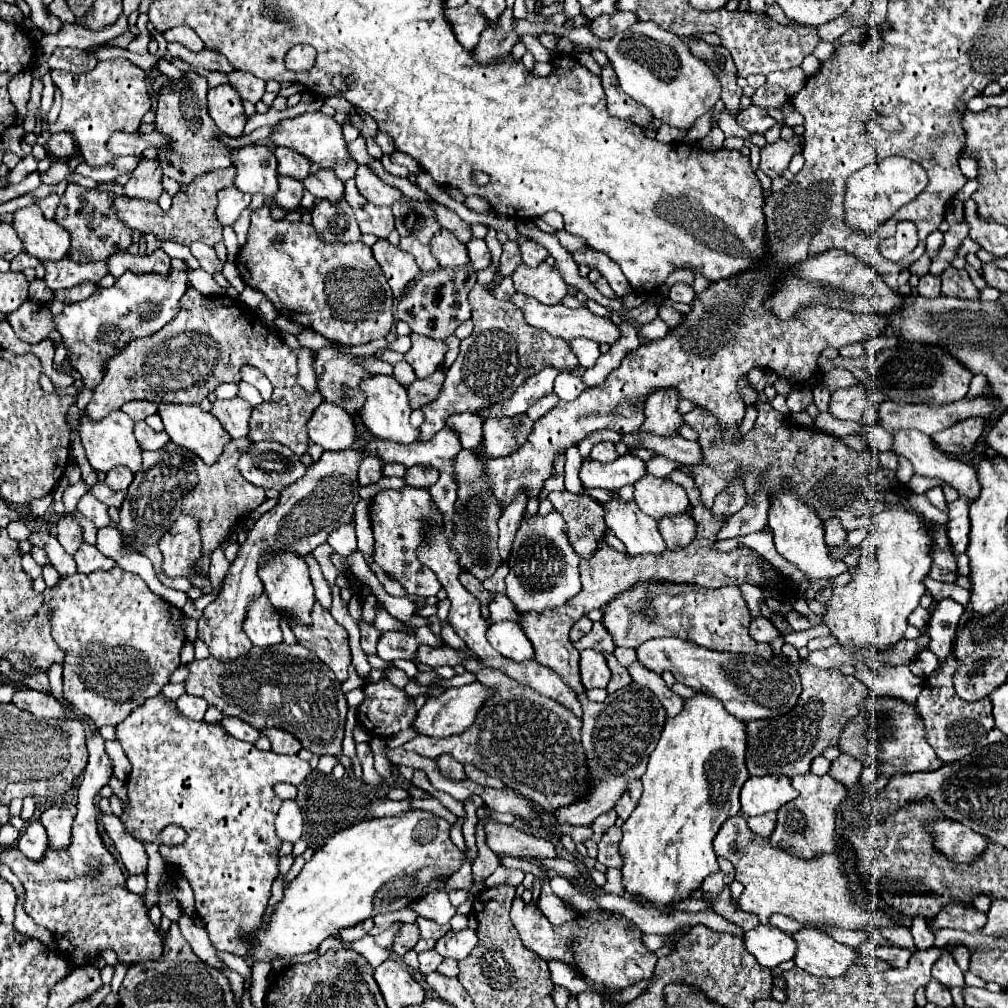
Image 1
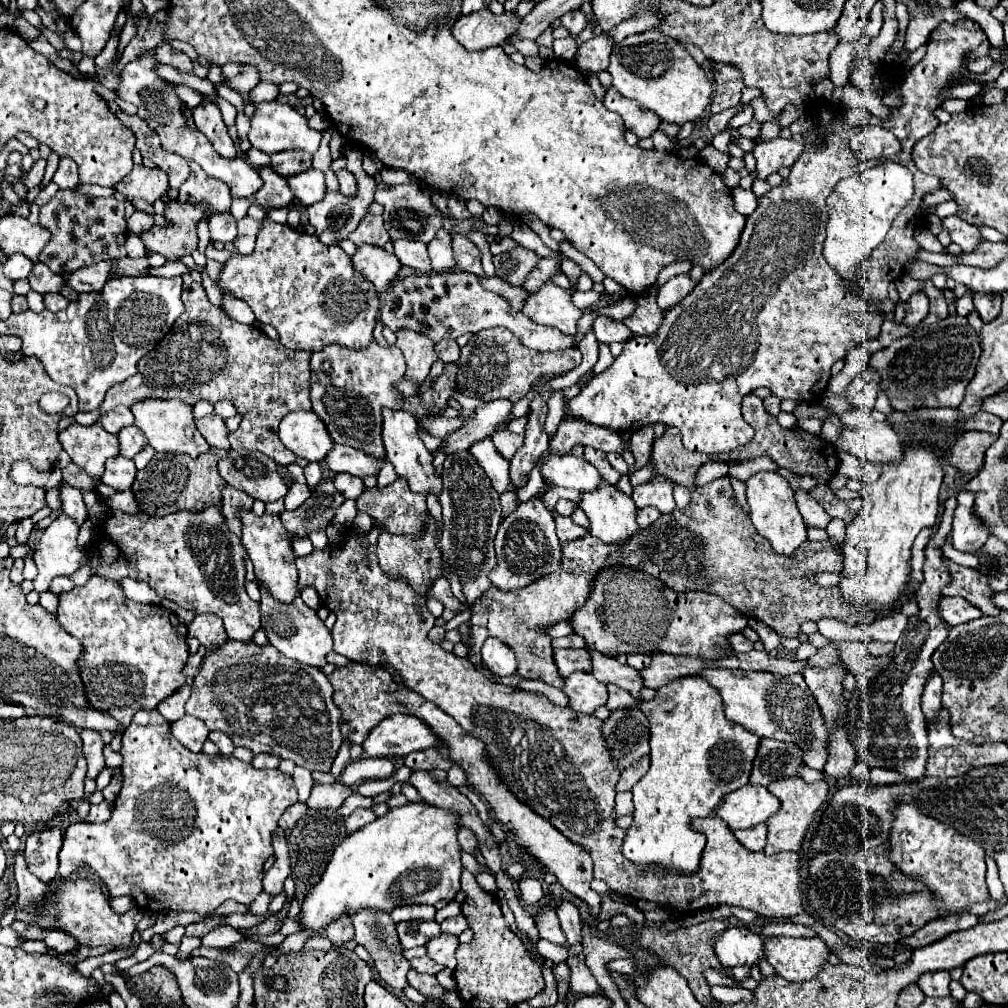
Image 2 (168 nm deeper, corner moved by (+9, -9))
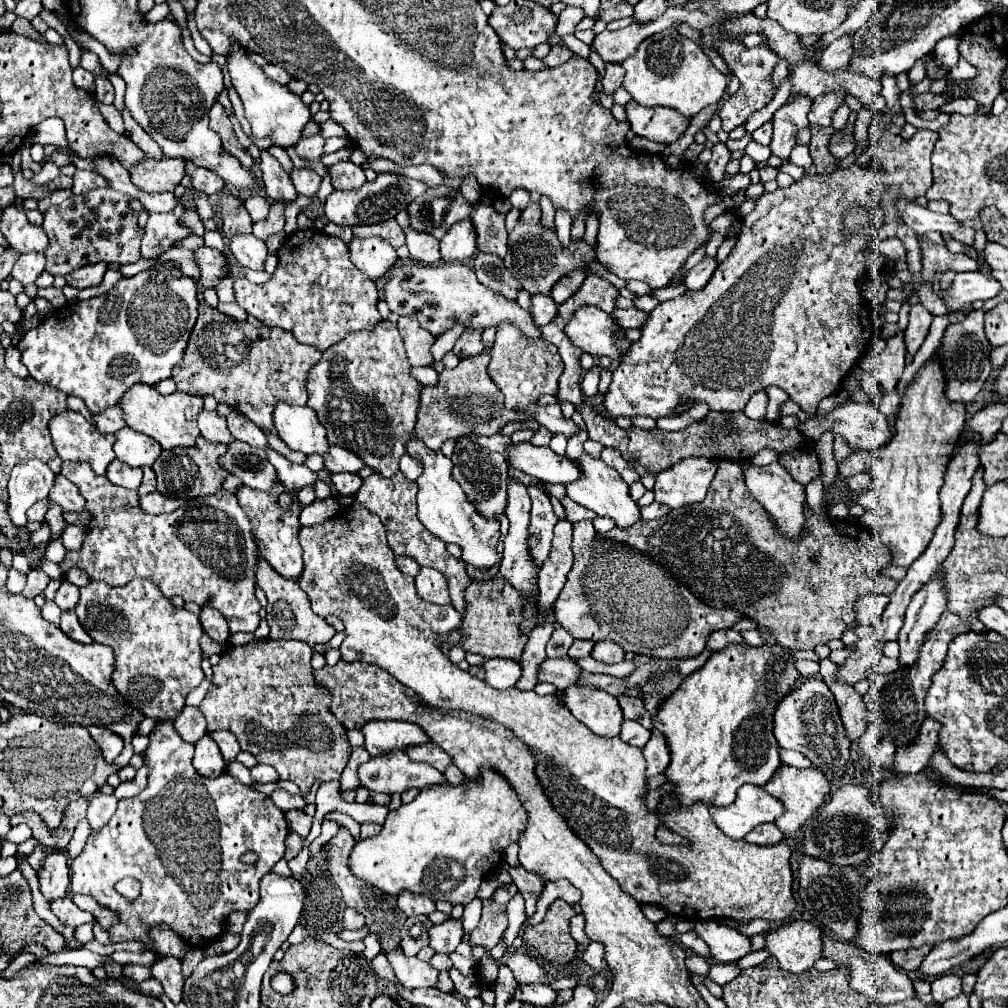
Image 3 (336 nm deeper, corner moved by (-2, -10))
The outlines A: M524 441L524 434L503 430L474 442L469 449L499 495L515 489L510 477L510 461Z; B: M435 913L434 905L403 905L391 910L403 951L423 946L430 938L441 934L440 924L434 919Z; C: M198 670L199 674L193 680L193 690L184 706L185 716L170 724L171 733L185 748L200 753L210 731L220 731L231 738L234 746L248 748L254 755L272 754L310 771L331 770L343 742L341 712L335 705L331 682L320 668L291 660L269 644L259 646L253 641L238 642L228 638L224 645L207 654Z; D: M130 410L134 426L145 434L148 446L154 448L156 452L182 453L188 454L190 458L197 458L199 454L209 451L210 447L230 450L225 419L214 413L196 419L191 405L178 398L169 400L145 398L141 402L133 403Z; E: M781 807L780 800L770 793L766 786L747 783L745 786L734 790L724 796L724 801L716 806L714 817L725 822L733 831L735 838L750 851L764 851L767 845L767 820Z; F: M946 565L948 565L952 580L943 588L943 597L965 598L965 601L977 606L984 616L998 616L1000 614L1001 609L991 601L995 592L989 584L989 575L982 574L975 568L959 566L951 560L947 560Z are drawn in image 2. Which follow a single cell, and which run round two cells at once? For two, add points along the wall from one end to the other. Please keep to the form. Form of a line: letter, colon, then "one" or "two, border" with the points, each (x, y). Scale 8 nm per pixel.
A: two, border (490, 436), (496, 450), (503, 457), (510, 460)
B: two, border (434, 919), (406, 919), (396, 923)
C: two, border (186, 713), (198, 717), (210, 730)
D: two, border (196, 419), (194, 422), (196, 429), (210, 446)
E: two, border (765, 823), (756, 823), (750, 827), (736, 829), (733, 832)
F: one

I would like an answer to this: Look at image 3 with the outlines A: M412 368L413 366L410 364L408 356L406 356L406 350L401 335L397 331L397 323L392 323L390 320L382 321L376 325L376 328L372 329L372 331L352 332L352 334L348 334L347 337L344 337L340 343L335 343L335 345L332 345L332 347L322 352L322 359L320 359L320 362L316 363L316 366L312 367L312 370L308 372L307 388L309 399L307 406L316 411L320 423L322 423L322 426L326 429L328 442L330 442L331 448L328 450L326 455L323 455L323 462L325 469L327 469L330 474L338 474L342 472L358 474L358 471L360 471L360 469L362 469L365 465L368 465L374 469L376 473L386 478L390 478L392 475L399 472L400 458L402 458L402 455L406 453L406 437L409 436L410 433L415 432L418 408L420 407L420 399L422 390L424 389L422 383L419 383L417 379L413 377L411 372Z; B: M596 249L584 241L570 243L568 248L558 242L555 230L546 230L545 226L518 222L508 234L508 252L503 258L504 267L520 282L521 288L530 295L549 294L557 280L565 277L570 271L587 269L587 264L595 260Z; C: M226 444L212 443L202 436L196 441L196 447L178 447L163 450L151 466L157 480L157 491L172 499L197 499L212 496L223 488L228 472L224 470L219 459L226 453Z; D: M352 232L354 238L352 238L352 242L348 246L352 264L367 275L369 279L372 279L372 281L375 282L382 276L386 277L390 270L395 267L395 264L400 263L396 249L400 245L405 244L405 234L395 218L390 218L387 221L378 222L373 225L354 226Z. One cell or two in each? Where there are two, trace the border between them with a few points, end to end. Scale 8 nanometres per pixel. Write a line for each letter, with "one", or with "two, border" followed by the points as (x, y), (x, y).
A: two, border (331, 446), (335, 444), (351, 450), (365, 464)
B: one
C: one
D: two, border (354, 236), (366, 237), (377, 235), (384, 238), (395, 249)

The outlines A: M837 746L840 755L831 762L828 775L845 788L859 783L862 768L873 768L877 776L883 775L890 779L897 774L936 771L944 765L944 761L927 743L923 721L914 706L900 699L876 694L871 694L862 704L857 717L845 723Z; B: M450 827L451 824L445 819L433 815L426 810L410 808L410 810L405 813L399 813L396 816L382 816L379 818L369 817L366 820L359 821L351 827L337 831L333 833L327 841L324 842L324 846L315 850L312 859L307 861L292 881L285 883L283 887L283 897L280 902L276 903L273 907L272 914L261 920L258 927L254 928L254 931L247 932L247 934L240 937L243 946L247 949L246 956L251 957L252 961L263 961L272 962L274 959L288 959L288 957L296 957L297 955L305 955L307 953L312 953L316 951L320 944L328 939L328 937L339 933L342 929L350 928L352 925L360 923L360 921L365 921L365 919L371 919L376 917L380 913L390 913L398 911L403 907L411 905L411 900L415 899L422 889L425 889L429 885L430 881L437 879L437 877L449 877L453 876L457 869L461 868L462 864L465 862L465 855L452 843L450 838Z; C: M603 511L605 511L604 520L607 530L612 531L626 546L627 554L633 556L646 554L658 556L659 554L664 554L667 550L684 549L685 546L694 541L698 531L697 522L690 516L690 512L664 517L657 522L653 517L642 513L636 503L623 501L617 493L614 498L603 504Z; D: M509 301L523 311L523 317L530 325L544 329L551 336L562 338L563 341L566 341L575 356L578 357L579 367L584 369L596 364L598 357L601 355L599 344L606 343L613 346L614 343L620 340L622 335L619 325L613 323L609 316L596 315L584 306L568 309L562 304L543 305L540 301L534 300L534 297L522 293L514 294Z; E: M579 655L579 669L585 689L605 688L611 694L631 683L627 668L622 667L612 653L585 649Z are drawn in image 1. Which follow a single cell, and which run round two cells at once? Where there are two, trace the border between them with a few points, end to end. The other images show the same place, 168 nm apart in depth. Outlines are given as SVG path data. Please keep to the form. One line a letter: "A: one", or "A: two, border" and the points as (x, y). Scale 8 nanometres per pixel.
A: two, border (840, 752), (853, 756), (863, 767)
B: one
C: two, border (657, 522), (658, 530), (667, 549)
D: two, border (567, 342), (575, 337), (584, 336), (599, 343)
E: two, border (603, 653), (602, 655), (610, 671), (610, 677), (605, 688)

